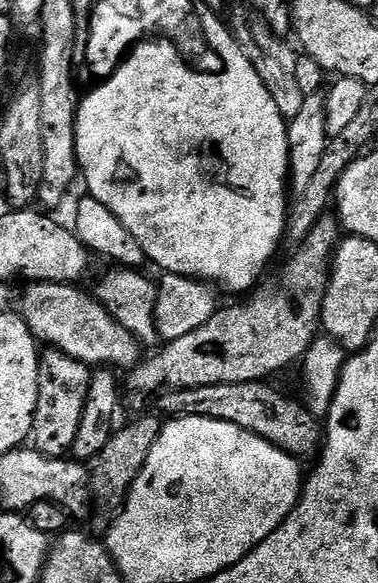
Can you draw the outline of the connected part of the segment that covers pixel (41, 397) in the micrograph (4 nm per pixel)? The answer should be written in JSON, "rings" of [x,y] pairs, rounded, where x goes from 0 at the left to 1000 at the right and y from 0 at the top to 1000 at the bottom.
{"rings":[[[116,599],[103,609],[103,671],[98,700],[87,707],[87,734],[79,756],[87,770],[124,786],[164,786],[185,780],[188,763],[204,750],[204,734],[214,734],[214,707],[235,679],[235,652],[243,630],[222,621],[172,611],[159,600]]]}

